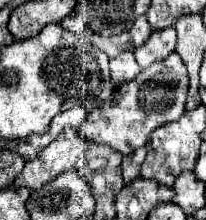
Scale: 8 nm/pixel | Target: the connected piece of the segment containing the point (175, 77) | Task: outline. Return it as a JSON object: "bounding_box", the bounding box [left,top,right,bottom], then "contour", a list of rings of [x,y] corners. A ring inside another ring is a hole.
{"bounding_box":[131,52,188,94],"contour":[[[173,52],[162,61],[152,63],[145,70],[142,70],[131,82],[145,84],[145,82],[157,82],[157,84],[177,84],[187,86],[188,94],[188,73],[185,64],[179,54]]]}

